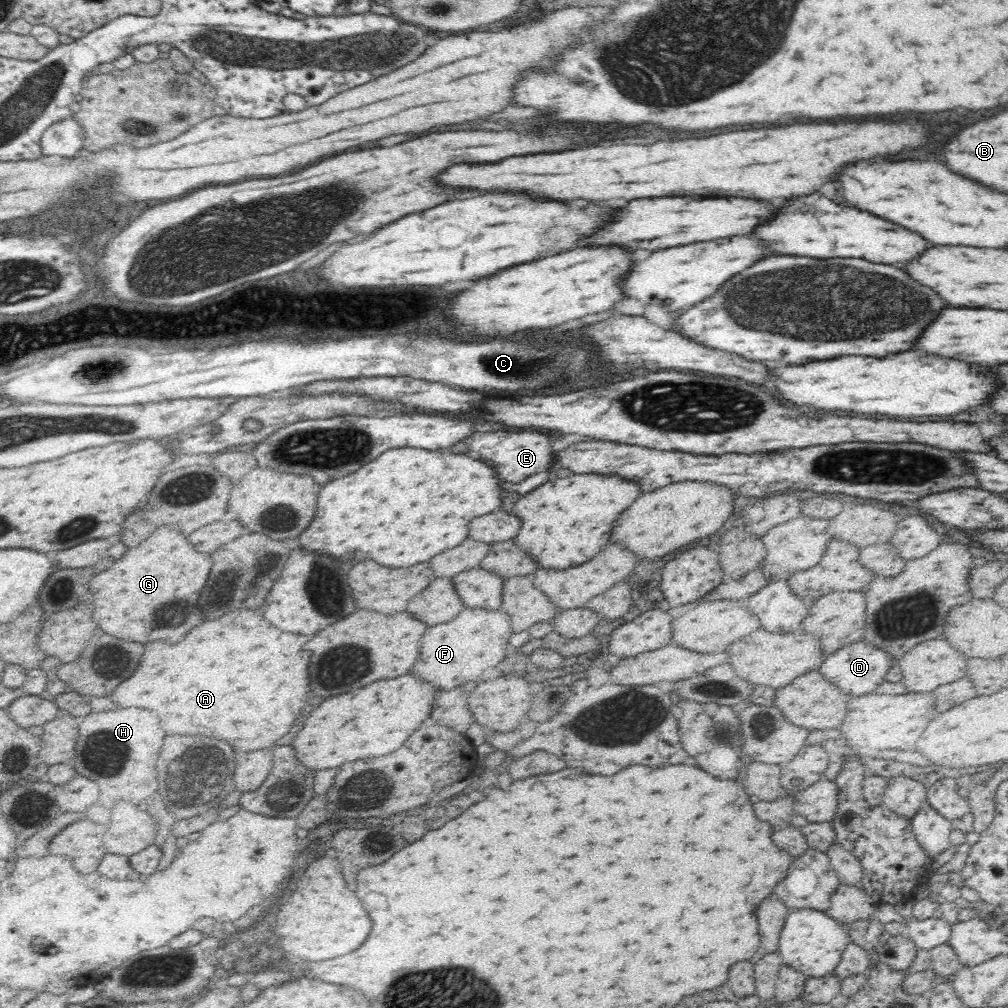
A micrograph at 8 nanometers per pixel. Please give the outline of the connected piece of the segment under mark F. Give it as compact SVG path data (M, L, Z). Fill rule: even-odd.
M478 606L465 607L460 612L460 616L456 616L452 622L432 626L426 630L426 634L422 638L422 654L420 654L420 660L414 664L412 672L444 690L450 690L468 680L484 676L484 672L490 670L490 666L496 666L500 662L498 656L494 660L490 658L492 654L498 654L498 652L492 652L490 638L502 638L504 632L511 632L512 624L508 624L508 622L512 622L512 618L501 610L482 610ZM470 660L476 668L476 672L474 672L476 676L472 676L472 672L464 670L464 666L468 668Z

